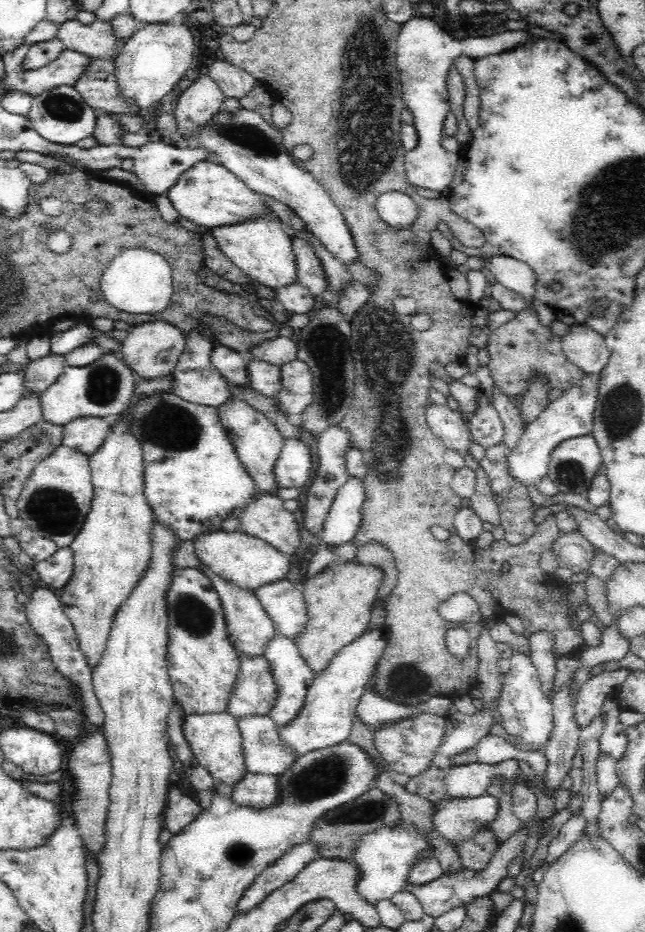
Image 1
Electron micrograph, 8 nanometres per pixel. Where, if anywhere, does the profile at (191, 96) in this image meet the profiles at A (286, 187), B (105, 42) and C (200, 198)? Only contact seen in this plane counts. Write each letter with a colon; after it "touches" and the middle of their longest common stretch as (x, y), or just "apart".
A: touches (201, 124)
B: apart
C: apart

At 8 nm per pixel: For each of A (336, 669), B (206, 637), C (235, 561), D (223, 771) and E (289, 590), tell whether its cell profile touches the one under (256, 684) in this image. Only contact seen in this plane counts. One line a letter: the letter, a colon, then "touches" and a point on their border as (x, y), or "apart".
A: apart
B: touches (233, 681)
C: apart
D: touches (231, 714)
E: apart

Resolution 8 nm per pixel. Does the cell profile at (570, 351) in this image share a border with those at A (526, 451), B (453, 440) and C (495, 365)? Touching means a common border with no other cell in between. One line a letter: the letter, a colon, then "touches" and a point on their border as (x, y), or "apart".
A: touches (591, 374)
B: apart
C: touches (567, 358)

